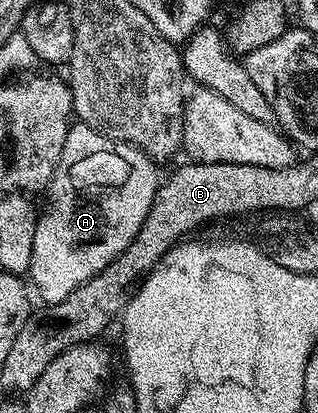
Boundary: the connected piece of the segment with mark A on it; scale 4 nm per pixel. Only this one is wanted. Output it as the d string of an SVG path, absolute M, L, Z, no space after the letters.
M82 122L72 123L68 127L61 158L45 189L47 205L38 213L33 234L29 279L35 283L44 305L69 298L77 286L89 282L89 278L105 270L105 266L109 266L109 262L113 262L113 258L117 258L117 254L121 254L125 246L133 242L133 238L137 238L137 230L141 230L141 222L145 222L161 183L161 176L155 173L154 167L156 165L151 157L132 144L111 140Z

